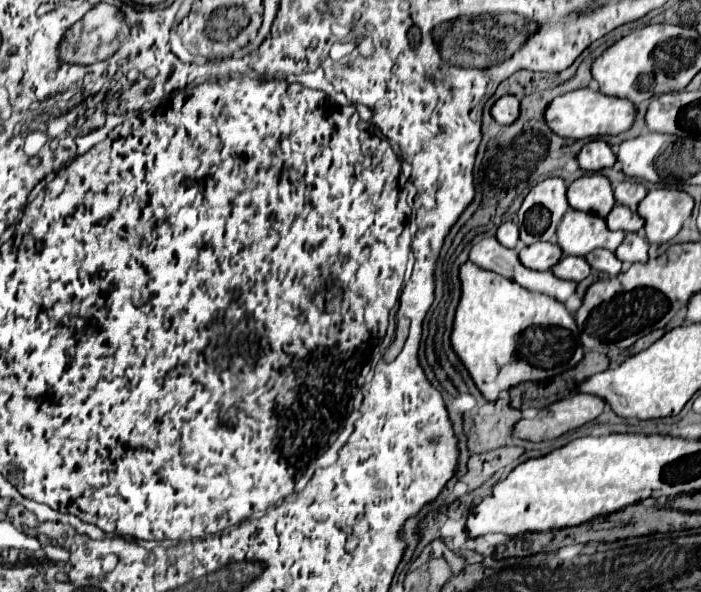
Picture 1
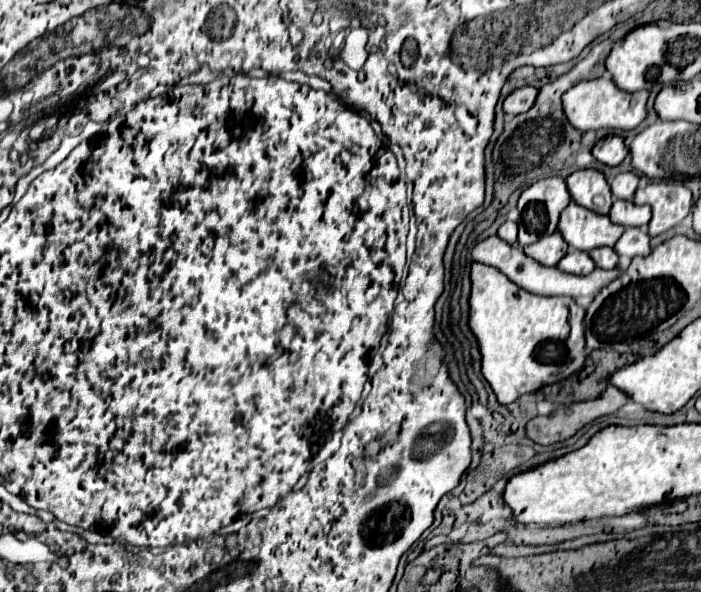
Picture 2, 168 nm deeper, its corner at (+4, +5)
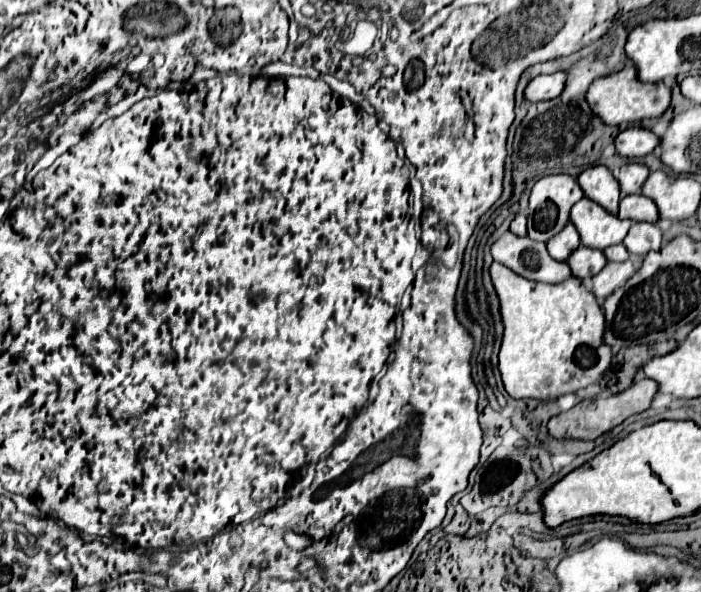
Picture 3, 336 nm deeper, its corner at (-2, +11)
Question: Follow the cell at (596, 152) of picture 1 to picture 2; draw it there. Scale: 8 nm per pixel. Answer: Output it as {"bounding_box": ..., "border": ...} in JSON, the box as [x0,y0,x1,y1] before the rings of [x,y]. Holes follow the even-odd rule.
{"bounding_box":[593,135,627,165],"border":[[[607,135],[599,139],[593,147],[593,157],[605,165],[619,165],[627,155],[627,147],[623,143],[623,137],[617,135]]]}

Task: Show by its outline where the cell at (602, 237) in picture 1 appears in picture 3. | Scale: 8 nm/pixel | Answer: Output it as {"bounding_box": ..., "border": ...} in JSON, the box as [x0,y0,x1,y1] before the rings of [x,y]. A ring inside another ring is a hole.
{"bounding_box":[571,197,631,251],"border":[[[583,197],[571,207],[571,223],[581,235],[581,245],[595,247],[599,251],[621,243],[631,227],[631,221],[623,221],[607,213],[597,203]]]}

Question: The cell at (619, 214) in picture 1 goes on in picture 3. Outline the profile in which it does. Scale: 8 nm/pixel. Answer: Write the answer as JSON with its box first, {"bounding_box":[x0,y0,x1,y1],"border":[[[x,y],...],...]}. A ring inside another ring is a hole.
{"bounding_box":[619,195,659,223],"border":[[[627,195],[627,197],[621,199],[619,217],[621,219],[631,219],[631,221],[657,223],[659,211],[657,211],[657,205],[649,197],[645,197],[645,195]]]}

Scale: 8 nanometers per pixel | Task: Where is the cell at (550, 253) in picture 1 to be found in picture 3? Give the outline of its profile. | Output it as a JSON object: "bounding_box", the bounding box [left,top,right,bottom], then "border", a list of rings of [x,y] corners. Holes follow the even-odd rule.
{"bounding_box":[547,223,579,261],"border":[[[567,223],[565,229],[555,235],[549,243],[547,243],[547,251],[553,259],[557,261],[567,261],[567,257],[579,247],[579,233],[575,229],[573,223]]]}

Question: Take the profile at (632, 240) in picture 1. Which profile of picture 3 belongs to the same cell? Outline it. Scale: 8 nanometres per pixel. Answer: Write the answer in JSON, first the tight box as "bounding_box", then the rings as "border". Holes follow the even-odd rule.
{"bounding_box":[623,223,661,255],"border":[[[633,223],[623,245],[633,255],[647,255],[661,247],[661,229],[653,223]]]}

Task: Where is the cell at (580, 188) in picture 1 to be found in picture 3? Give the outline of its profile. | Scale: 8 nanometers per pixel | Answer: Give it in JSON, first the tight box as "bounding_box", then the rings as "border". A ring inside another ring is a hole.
{"bounding_box":[577,165,619,215],"border":[[[599,165],[599,167],[585,169],[579,175],[577,181],[579,181],[579,185],[581,185],[581,189],[583,189],[587,199],[595,201],[605,211],[617,215],[617,207],[619,207],[619,183],[617,183],[617,179],[611,175],[611,171],[607,167]]]}

